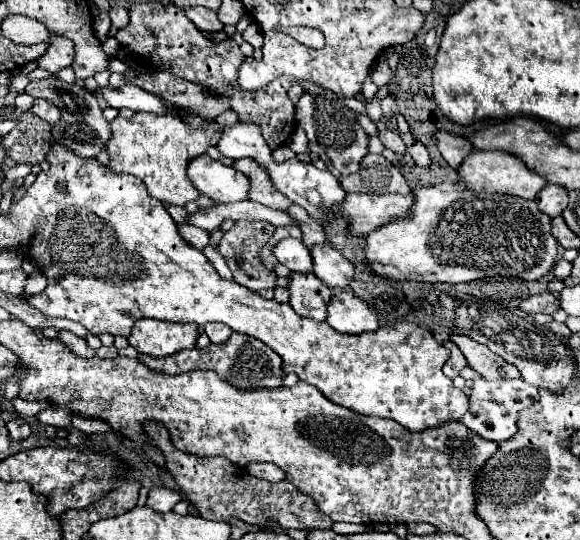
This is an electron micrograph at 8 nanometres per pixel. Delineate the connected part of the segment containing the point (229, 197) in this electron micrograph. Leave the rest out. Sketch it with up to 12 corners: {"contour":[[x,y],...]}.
{"contour":[[208,153],[192,157],[188,177],[214,203],[248,199],[250,181]]}

